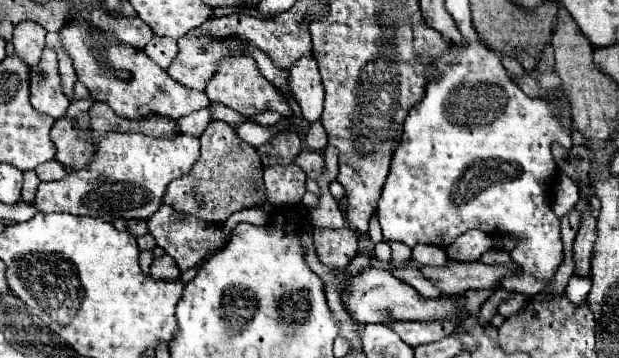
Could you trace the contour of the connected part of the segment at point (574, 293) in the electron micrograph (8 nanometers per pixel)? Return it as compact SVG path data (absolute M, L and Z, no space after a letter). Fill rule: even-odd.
M573 275L567 284L565 293L571 303L574 305L581 305L585 303L590 289L590 278L581 278L579 276Z

